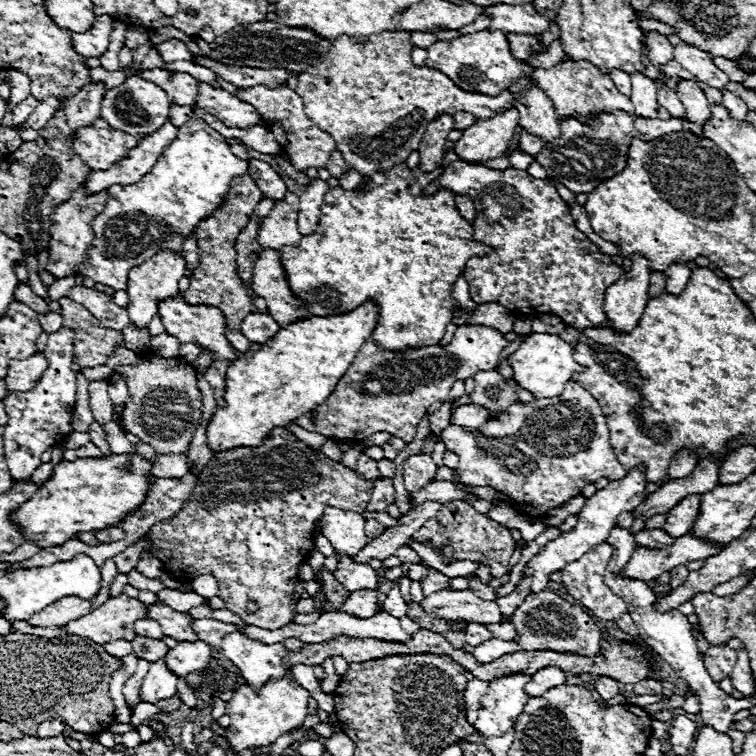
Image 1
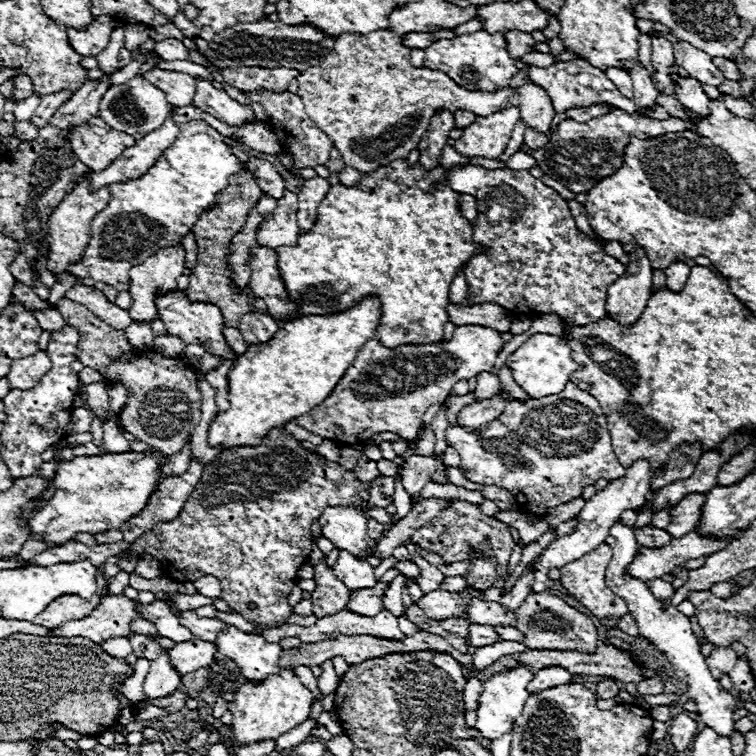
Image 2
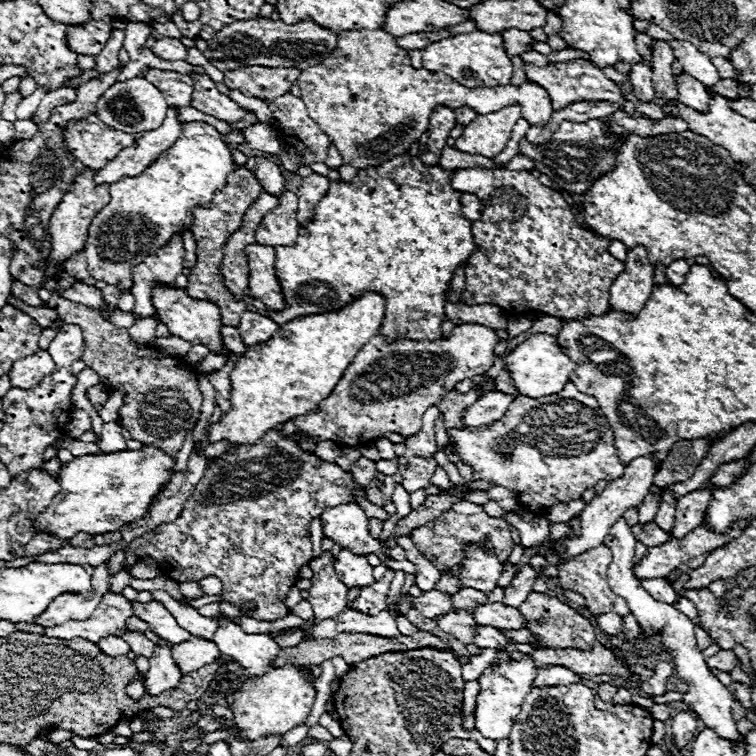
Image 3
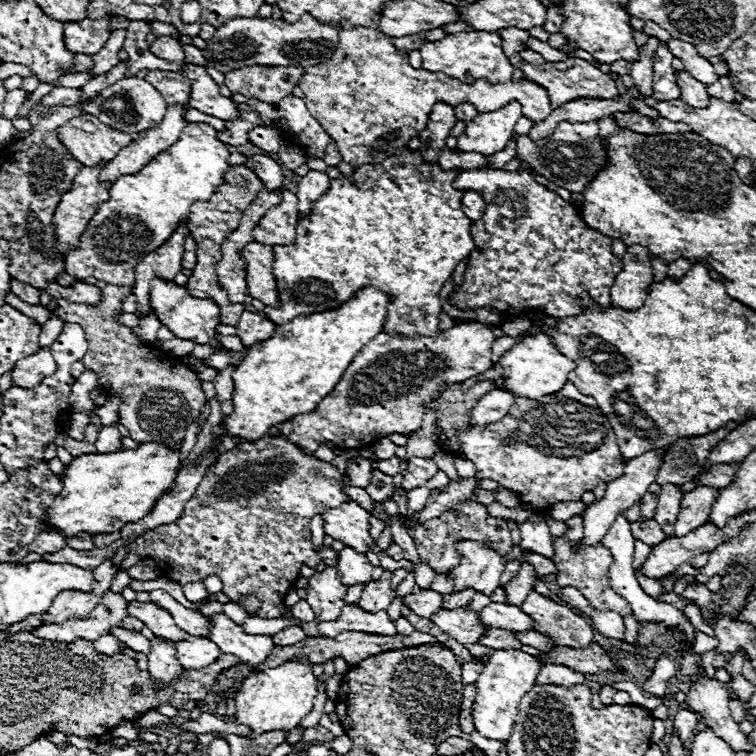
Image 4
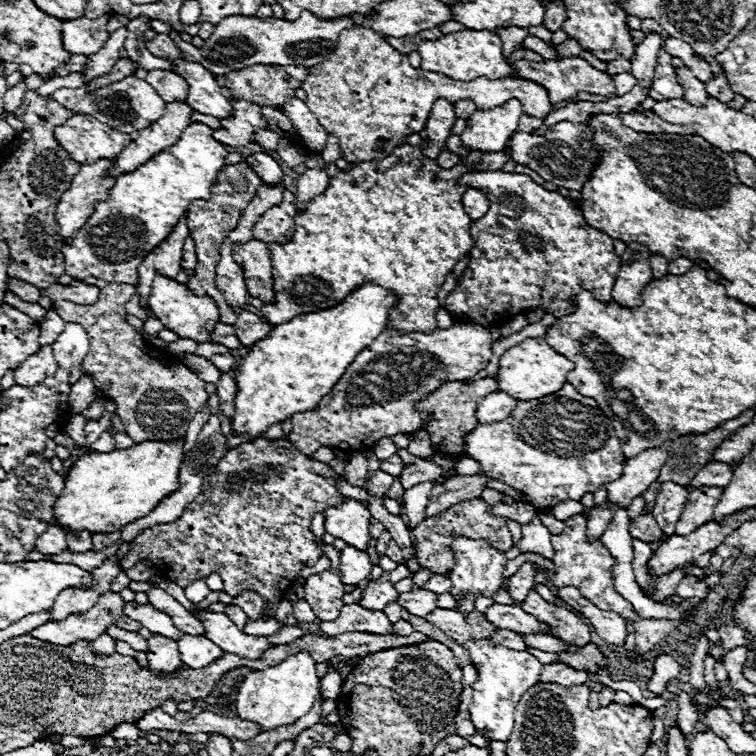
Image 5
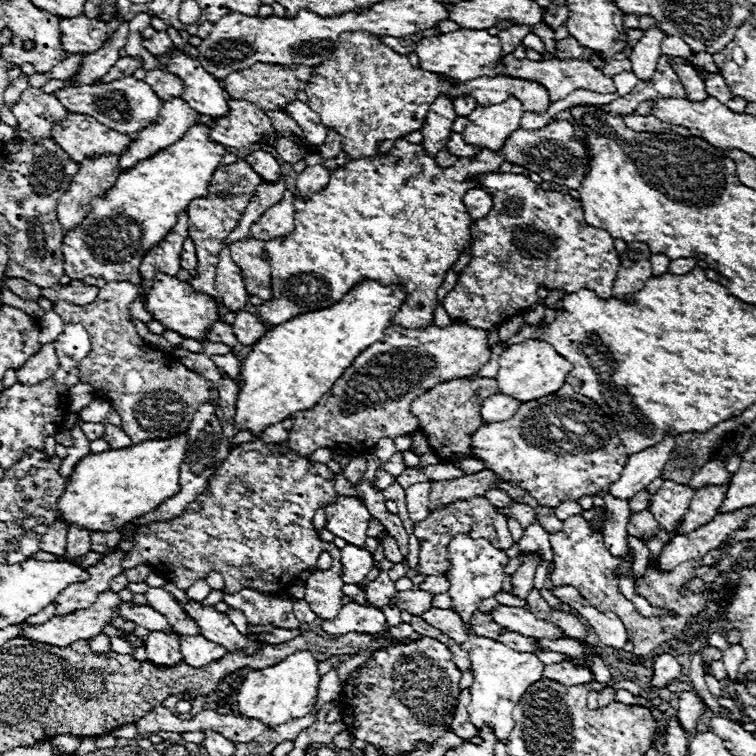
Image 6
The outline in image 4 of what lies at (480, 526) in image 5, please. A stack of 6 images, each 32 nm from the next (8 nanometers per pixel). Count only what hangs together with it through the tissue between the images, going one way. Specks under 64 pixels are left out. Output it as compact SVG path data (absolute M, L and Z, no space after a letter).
M474 500L454 504L448 512L440 514L436 520L428 520L424 524L418 524L412 530L412 538L414 538L420 560L426 562L438 574L446 574L454 566L458 566L460 556L454 548L456 540L464 540L464 538L466 540L484 540L490 548L494 548L502 556L506 556L514 546L512 540L510 540L510 530L508 530L506 520L490 516L488 510L486 510L486 504L480 504L480 502L474 502Z

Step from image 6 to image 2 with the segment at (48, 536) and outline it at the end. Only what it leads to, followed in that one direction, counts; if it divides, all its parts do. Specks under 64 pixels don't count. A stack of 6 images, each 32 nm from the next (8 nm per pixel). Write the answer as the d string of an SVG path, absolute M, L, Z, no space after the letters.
M32 538L32 540L28 540L28 542L24 544L24 548L20 550L20 554L18 554L14 560L28 560L28 558L32 558L32 556L36 556L36 554L52 548L52 546L58 546L58 544L44 544L44 540Z

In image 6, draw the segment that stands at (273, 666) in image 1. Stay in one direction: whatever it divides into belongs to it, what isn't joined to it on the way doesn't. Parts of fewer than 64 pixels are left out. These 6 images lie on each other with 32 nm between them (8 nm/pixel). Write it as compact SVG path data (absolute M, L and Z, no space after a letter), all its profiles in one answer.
M188 600L186 604L178 602L180 606L188 608L188 614L192 614L192 620L196 620L196 626L200 628L202 636L208 636L208 640L218 642L226 648L232 648L234 652L246 650L246 652L256 652L262 642L260 640L248 640L244 638L236 626L228 620L224 612L218 612L214 606L202 606L202 602Z

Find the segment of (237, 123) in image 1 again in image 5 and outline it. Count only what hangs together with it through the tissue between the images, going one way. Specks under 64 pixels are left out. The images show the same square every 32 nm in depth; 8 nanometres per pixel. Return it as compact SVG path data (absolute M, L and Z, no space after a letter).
M186 58L172 60L172 70L180 72L184 80L188 80L188 96L186 102L200 114L210 114L214 118L228 118L232 114L230 100L222 96L222 88L214 80L214 76L202 68L198 62L190 62Z

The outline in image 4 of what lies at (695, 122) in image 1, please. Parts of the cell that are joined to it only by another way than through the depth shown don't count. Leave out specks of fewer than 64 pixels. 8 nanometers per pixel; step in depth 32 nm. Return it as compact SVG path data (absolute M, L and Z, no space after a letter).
M678 70L676 72L676 82L684 94L684 102L694 108L706 108L710 94L706 92L706 86L698 82L688 70Z

